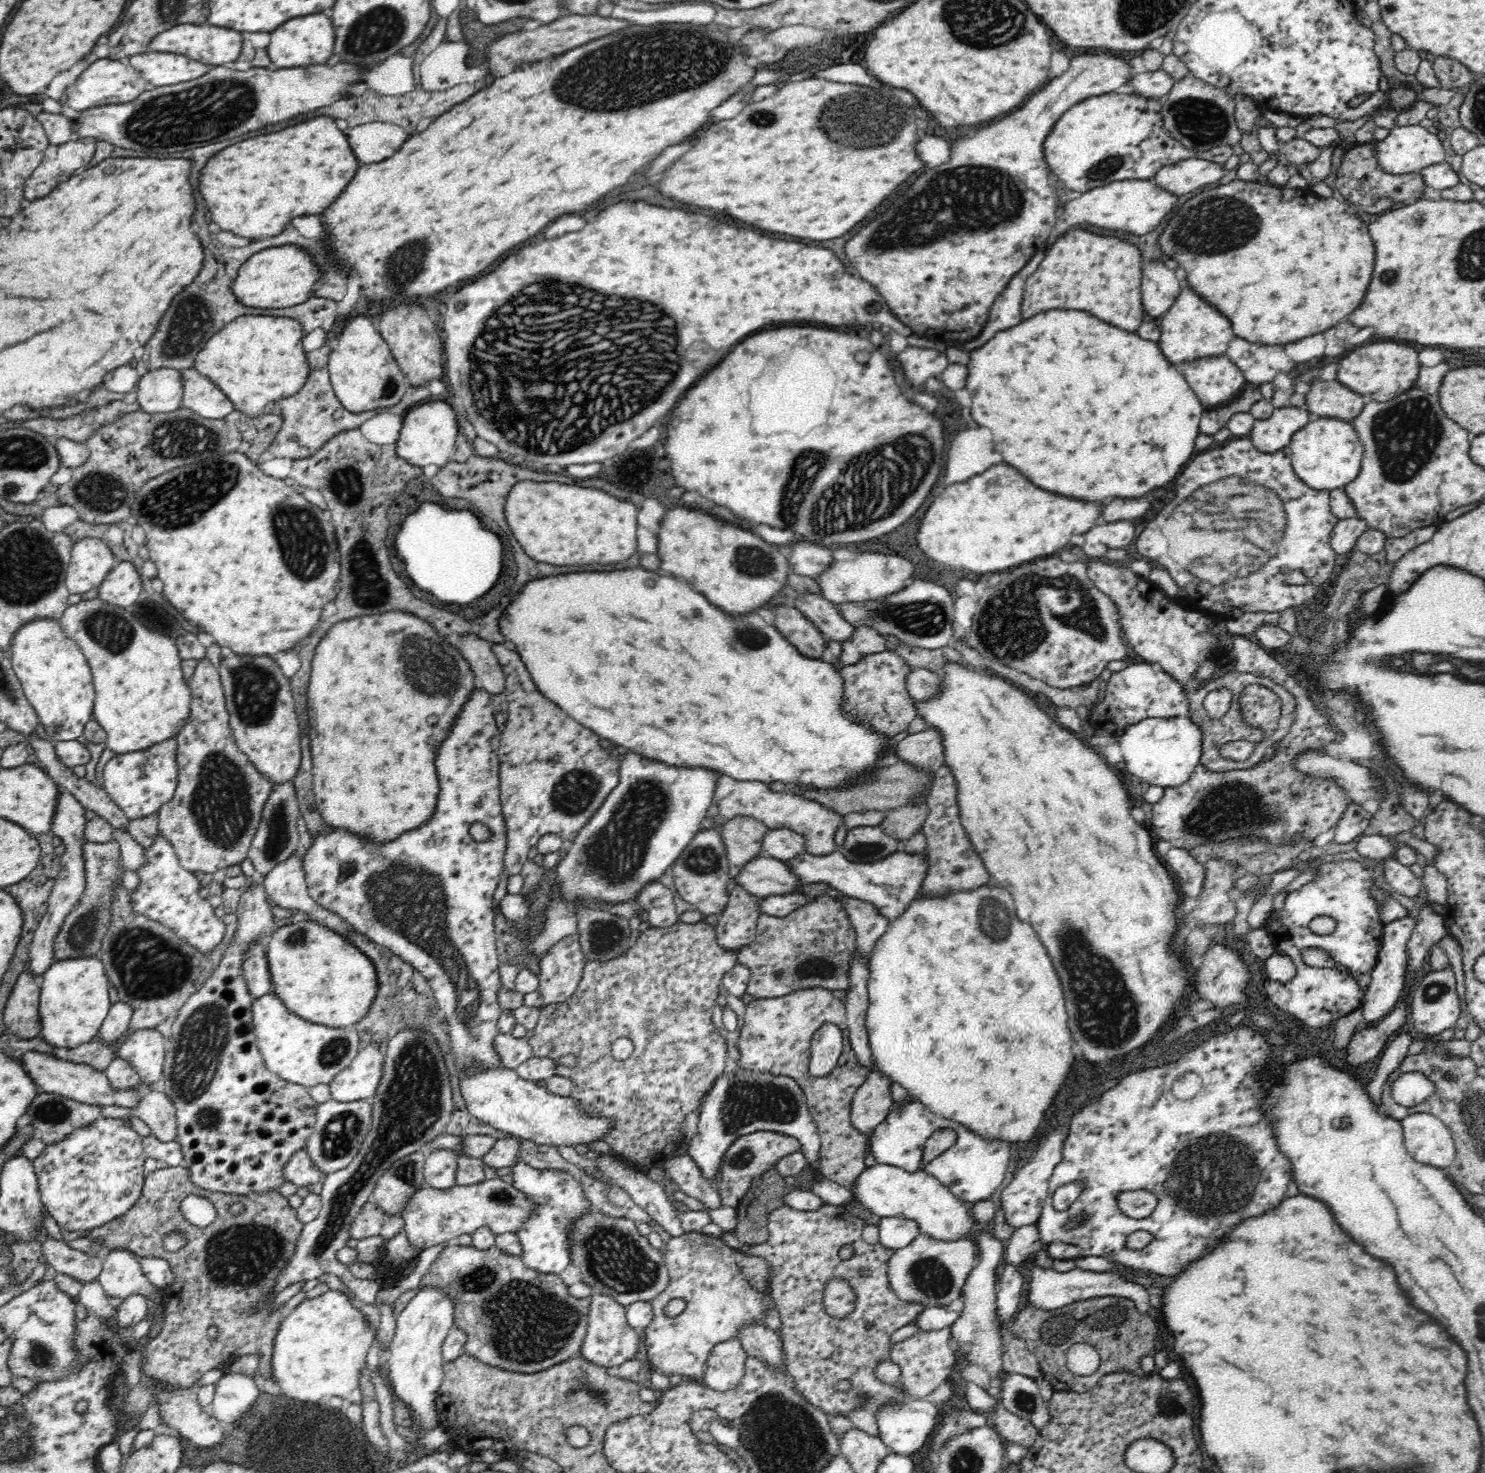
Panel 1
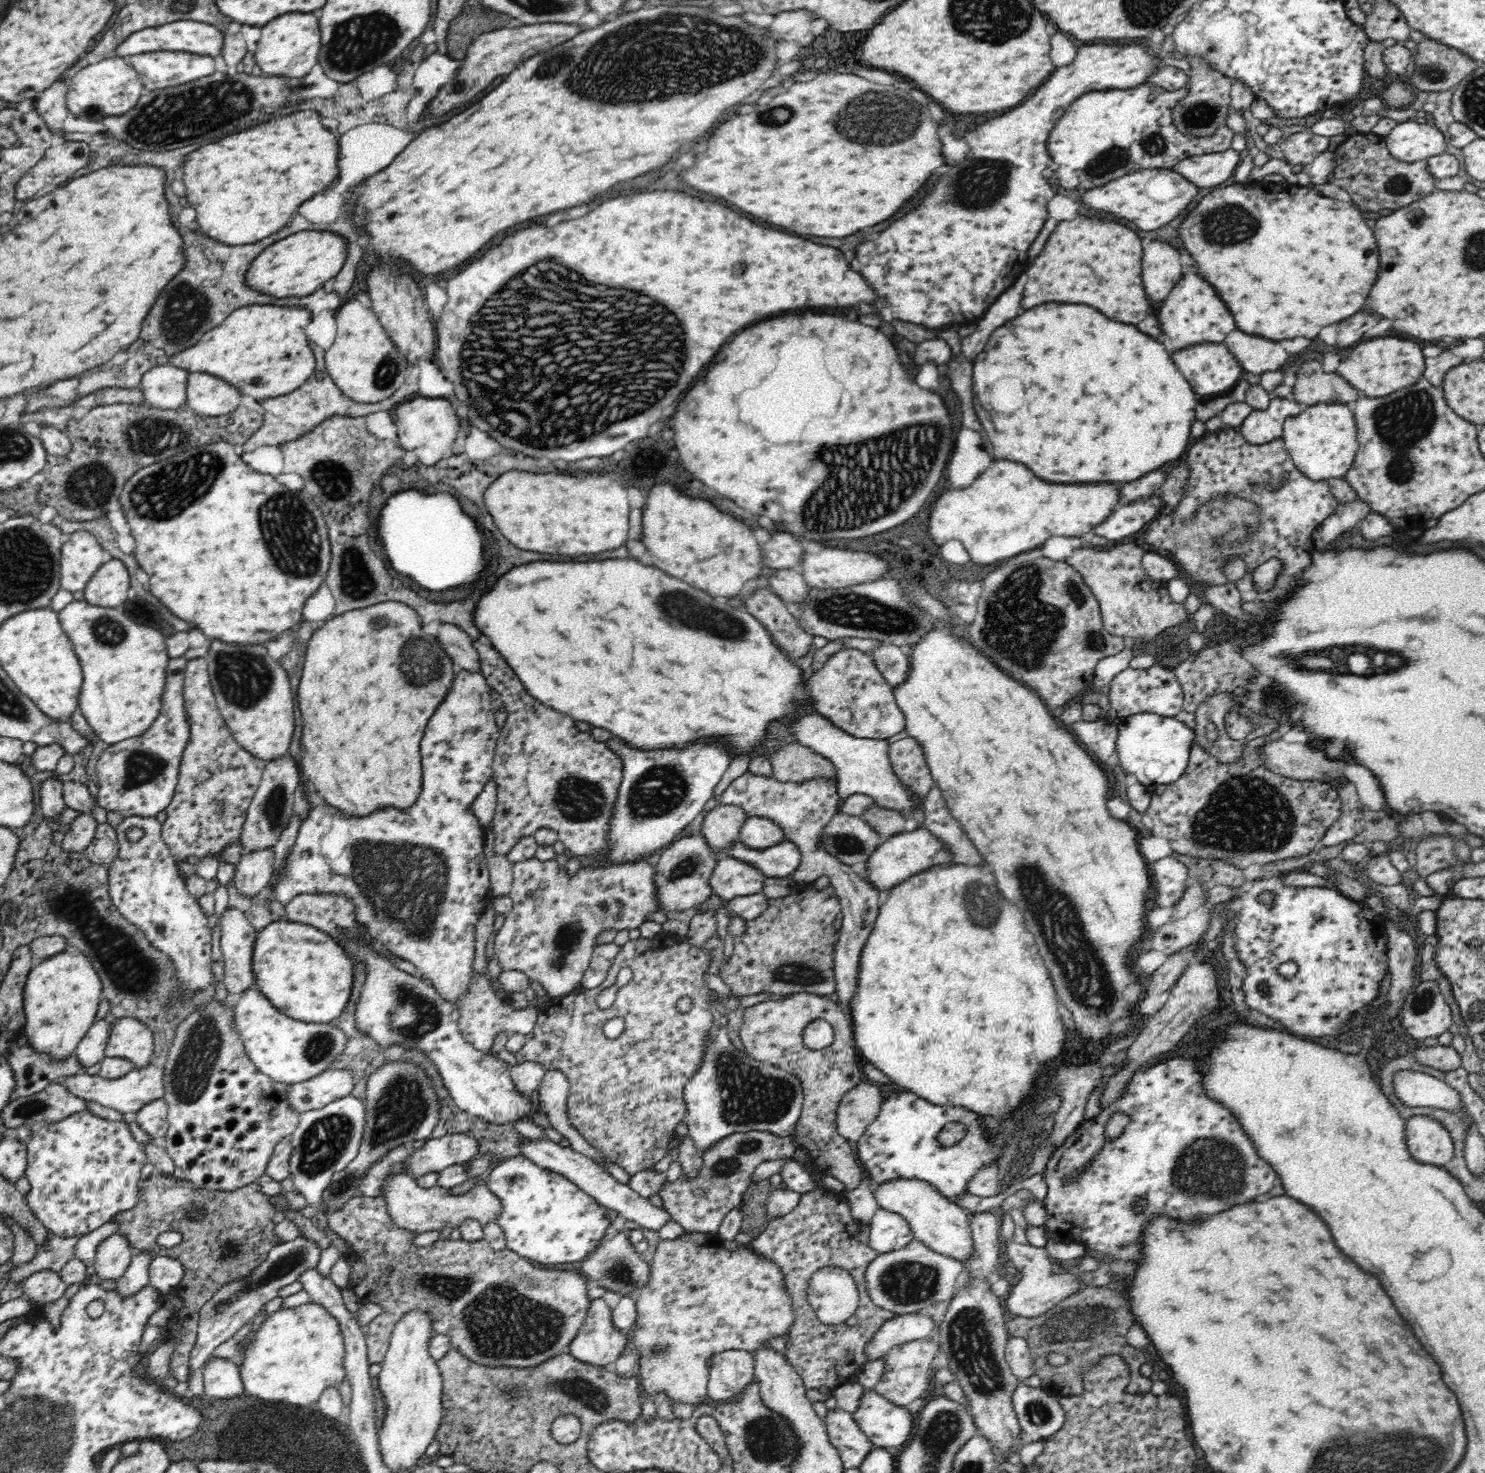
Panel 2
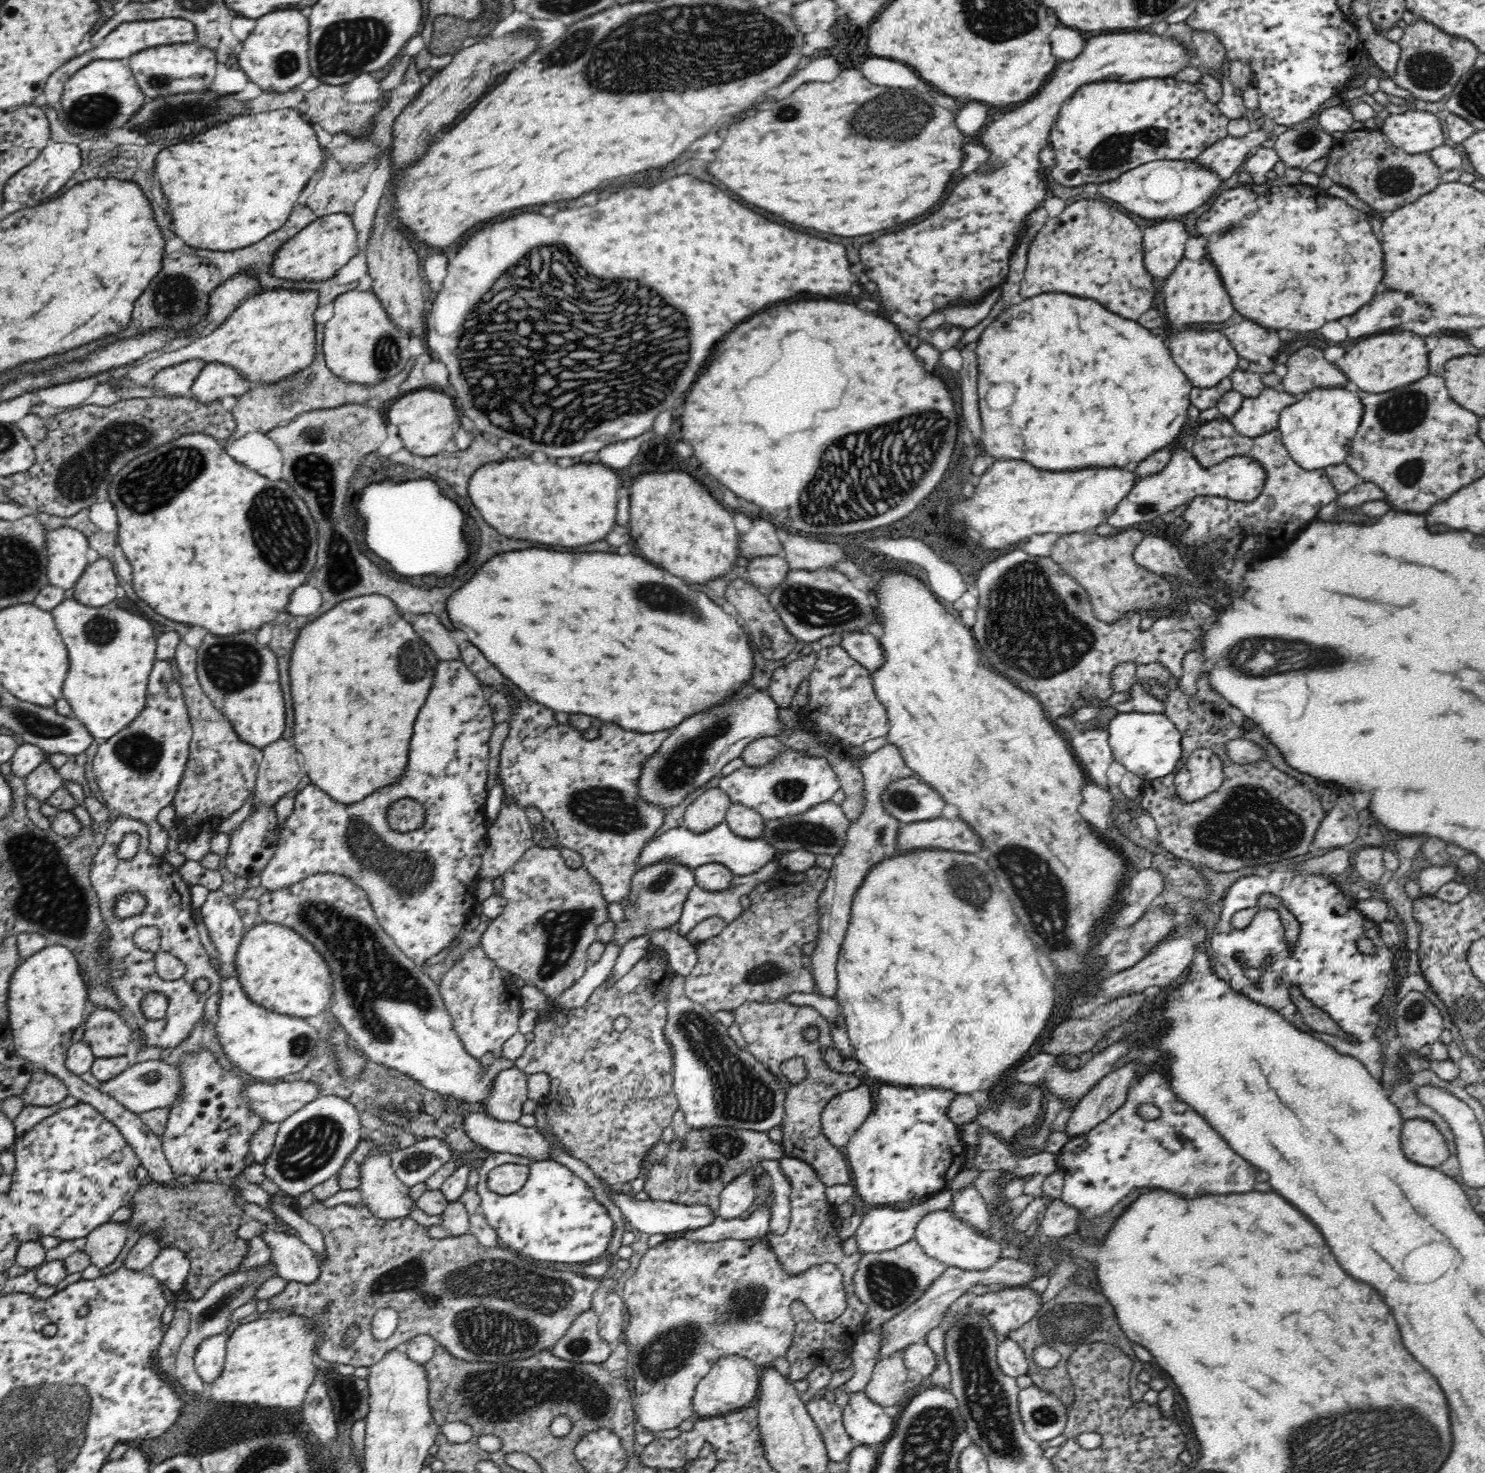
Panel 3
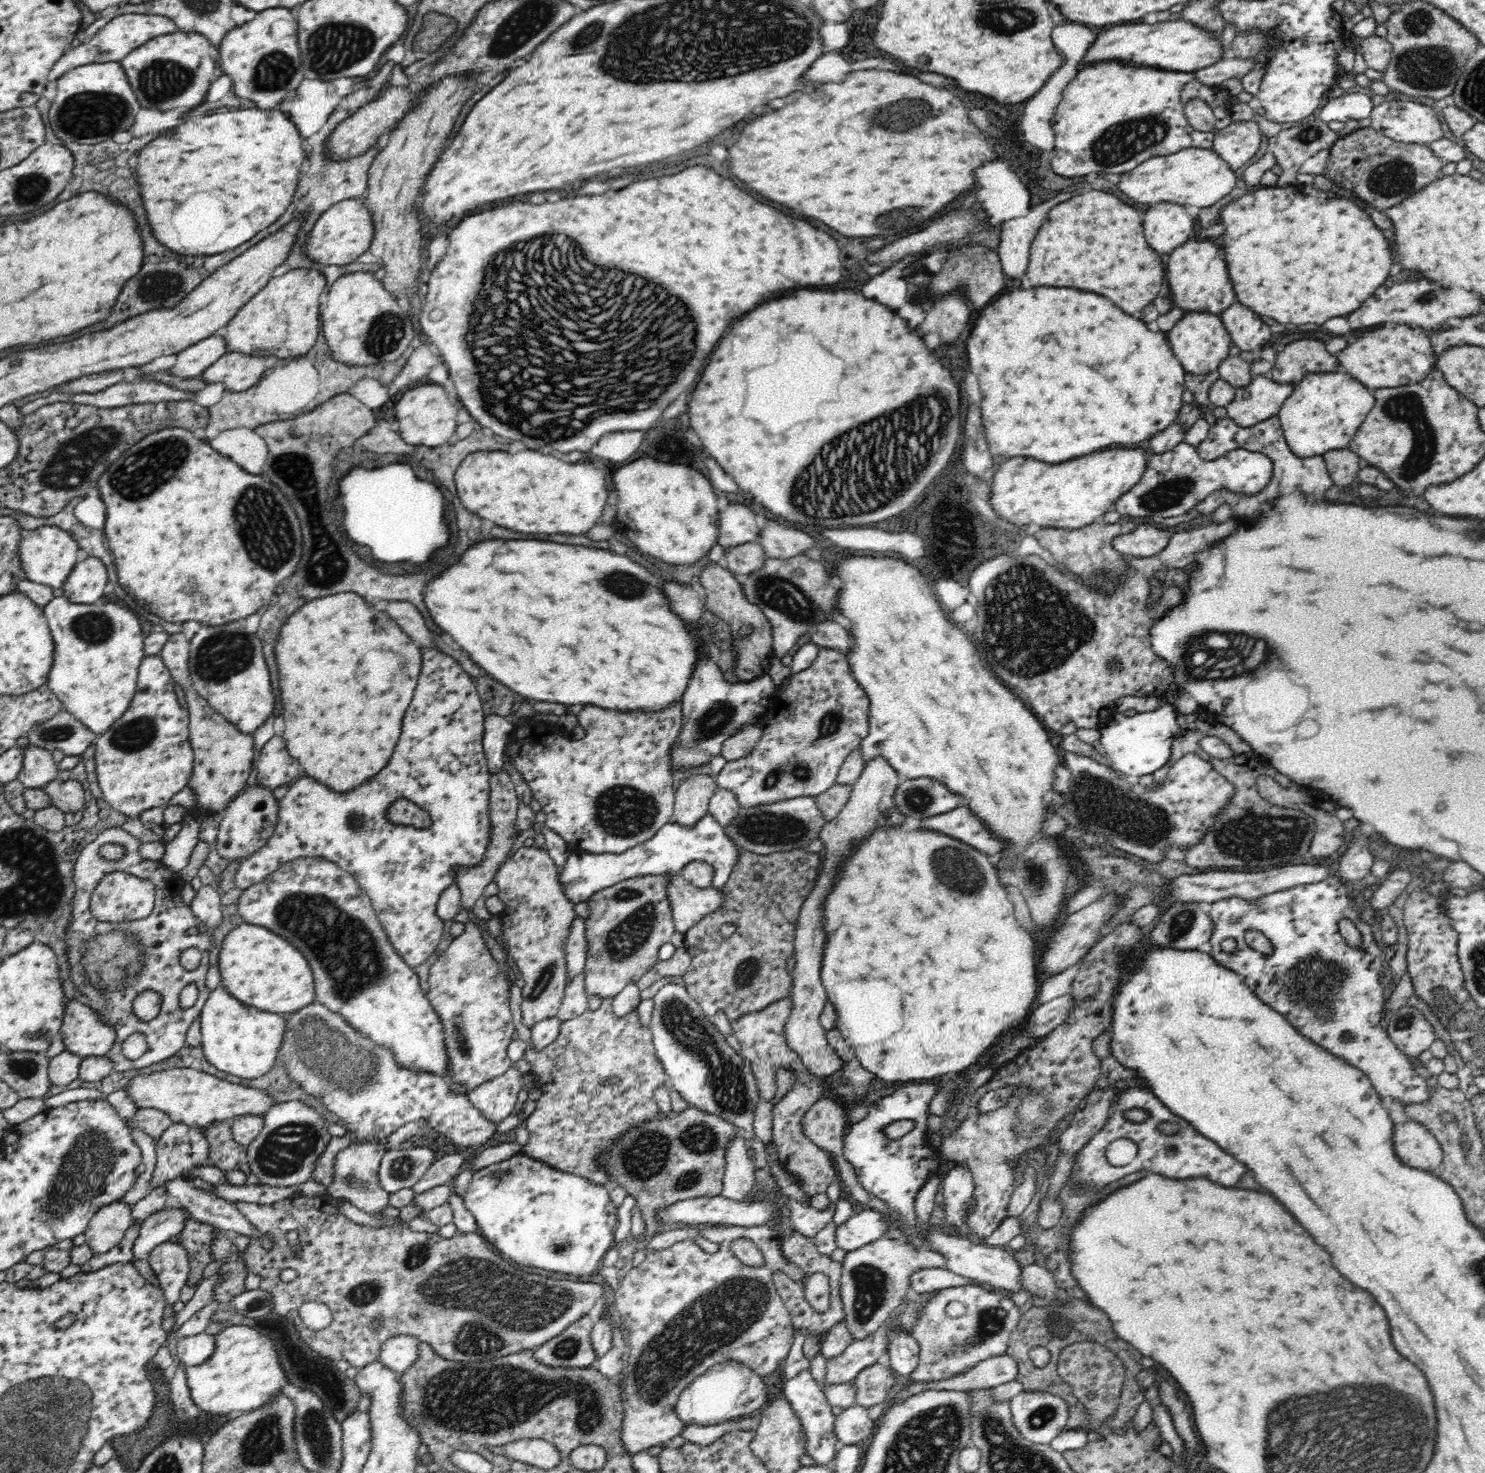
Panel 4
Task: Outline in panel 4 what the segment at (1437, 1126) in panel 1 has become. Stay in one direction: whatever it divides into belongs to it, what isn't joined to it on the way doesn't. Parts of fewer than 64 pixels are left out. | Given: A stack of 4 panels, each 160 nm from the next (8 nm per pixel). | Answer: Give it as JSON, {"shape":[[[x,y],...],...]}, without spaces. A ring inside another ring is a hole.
{"shape":[[[1409,1120],[1393,1127],[1392,1140],[1396,1157],[1407,1168],[1431,1172],[1442,1163],[1440,1143],[1422,1123]]]}

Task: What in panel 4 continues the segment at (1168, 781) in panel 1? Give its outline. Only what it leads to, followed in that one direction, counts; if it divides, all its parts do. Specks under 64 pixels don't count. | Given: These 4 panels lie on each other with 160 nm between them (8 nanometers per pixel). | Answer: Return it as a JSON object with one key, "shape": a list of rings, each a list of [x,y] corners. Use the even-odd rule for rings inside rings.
{"shape":[[[1163,703],[1159,709],[1150,712],[1129,713],[1122,715],[1117,712],[1112,720],[1100,729],[1100,744],[1104,747],[1104,754],[1112,760],[1112,767],[1117,771],[1130,776],[1144,776],[1145,774],[1157,774],[1165,769],[1170,758],[1172,741],[1182,734],[1176,721],[1177,710]]]}

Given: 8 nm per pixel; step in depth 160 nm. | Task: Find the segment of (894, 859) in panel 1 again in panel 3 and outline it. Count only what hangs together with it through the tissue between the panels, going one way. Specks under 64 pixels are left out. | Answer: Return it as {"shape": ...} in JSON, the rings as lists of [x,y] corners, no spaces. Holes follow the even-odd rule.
{"shape":[[[959,815],[901,824],[896,849],[900,854],[914,848],[943,848],[976,854],[984,850],[975,830]],[[722,821],[704,832],[694,832],[686,826],[664,830],[660,835],[644,842],[634,867],[640,870],[653,864],[674,863],[694,869],[706,863],[720,863],[732,871],[732,876],[746,876],[759,871],[765,864],[777,863],[783,853],[762,839],[744,838],[734,834],[726,821]]]}

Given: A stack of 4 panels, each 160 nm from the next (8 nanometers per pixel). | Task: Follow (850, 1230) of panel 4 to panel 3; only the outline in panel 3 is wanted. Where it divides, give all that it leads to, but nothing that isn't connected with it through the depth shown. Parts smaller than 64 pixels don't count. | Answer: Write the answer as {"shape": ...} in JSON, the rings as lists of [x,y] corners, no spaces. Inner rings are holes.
{"shape":[[[947,1190],[944,1192],[930,1195],[924,1199],[923,1204],[910,1207],[907,1210],[895,1210],[890,1207],[880,1207],[875,1210],[870,1210],[862,1216],[862,1222],[858,1226],[854,1238],[857,1246],[861,1252],[884,1252],[892,1250],[904,1244],[912,1238],[915,1238],[915,1231],[917,1226],[930,1212],[938,1212],[940,1210],[949,1209],[951,1204],[952,1191]]]}

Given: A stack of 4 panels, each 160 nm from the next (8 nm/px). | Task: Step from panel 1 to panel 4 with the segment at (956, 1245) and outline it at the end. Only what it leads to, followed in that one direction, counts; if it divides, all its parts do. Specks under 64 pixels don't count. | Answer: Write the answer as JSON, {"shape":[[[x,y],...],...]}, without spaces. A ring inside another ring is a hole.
{"shape":[[[882,1237],[866,1246],[848,1251],[840,1262],[840,1280],[836,1297],[844,1309],[844,1321],[852,1340],[861,1341],[888,1322],[888,1316],[897,1311],[906,1294],[911,1293],[910,1274],[920,1268],[946,1267],[946,1257],[926,1251],[924,1246],[907,1245]]]}

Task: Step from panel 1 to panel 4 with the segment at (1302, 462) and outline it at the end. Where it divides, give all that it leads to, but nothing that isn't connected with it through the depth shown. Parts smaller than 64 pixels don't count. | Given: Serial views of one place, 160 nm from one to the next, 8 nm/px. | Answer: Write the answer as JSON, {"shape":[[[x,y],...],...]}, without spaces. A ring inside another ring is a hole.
{"shape":[[[1342,370],[1306,372],[1294,384],[1290,396],[1280,406],[1277,417],[1287,444],[1296,456],[1323,456],[1329,450],[1349,448],[1350,441],[1375,405],[1374,398],[1374,394],[1362,382]]]}

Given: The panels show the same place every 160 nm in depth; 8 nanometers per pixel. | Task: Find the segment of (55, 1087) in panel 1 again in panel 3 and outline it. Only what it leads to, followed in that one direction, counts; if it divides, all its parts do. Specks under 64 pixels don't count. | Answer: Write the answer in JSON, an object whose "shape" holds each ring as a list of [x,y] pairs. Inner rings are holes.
{"shape":[[[156,1059],[130,1065],[124,1072],[102,1083],[100,1089],[120,1101],[128,1110],[140,1114],[154,1109],[171,1109],[183,1093],[183,1080],[178,1067]]]}

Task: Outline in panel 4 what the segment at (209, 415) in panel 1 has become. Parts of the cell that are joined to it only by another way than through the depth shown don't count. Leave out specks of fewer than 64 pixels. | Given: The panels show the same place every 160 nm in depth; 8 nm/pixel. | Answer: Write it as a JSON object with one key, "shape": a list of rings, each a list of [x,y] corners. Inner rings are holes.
{"shape":[[[230,350],[203,372],[203,378],[208,383],[224,382],[226,389],[242,392],[252,388],[272,365],[270,356]]]}

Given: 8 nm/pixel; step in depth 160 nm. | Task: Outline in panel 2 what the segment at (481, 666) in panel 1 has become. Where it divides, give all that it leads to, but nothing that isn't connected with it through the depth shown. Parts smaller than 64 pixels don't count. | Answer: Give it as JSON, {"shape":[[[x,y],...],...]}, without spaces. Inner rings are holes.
{"shape":[[[441,622],[435,637],[455,669],[479,672],[478,651],[472,645],[472,638],[468,633],[452,623]]]}

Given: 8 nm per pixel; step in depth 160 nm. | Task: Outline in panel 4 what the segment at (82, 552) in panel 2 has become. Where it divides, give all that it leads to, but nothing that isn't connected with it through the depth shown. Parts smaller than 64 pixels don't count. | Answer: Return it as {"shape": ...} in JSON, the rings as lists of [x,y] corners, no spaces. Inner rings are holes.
{"shape":[[[40,526],[38,528],[23,531],[18,540],[18,559],[20,568],[26,579],[49,587],[60,588],[70,571],[76,564],[76,552],[78,543],[68,531],[62,530],[59,526]]]}

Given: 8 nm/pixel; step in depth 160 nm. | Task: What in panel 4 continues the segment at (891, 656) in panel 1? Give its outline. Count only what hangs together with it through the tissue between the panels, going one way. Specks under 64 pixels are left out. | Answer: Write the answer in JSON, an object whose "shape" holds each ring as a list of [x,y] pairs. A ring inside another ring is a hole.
{"shape":[[[822,646],[810,667],[793,673],[784,685],[775,688],[771,707],[758,718],[757,725],[762,730],[762,737],[742,758],[726,761],[714,776],[715,781],[722,788],[731,790],[742,806],[759,806],[794,796],[818,796],[818,793],[828,790],[834,784],[846,756],[858,749],[860,741],[866,739],[869,732],[868,707],[870,702],[851,676],[846,655]]]}

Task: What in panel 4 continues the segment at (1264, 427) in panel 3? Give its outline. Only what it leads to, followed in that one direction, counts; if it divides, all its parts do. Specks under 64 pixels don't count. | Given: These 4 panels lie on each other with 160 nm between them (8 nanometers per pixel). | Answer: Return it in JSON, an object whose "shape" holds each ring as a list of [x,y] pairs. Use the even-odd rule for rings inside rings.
{"shape":[[[1268,375],[1252,376],[1246,386],[1234,386],[1234,398],[1225,406],[1227,416],[1235,420],[1238,426],[1253,427],[1270,416],[1277,416],[1280,406],[1290,396],[1293,388],[1293,383],[1274,381]]]}

